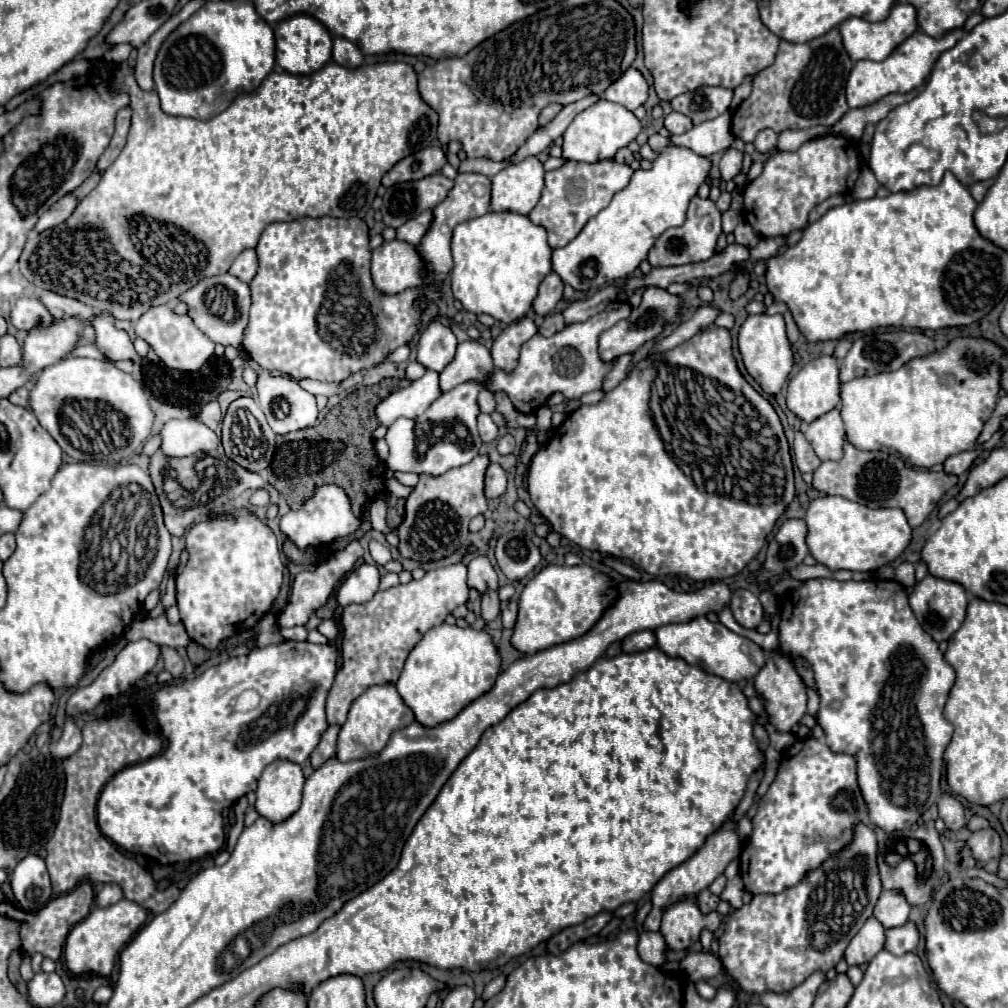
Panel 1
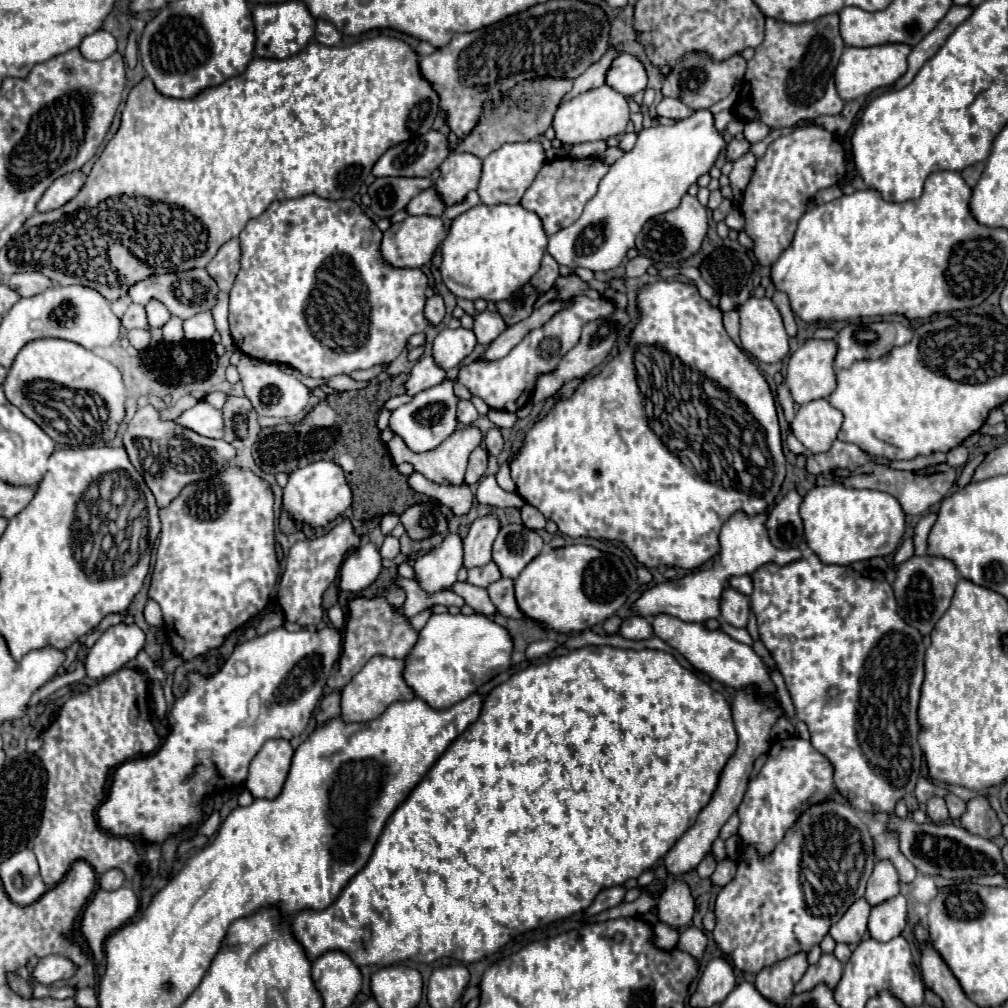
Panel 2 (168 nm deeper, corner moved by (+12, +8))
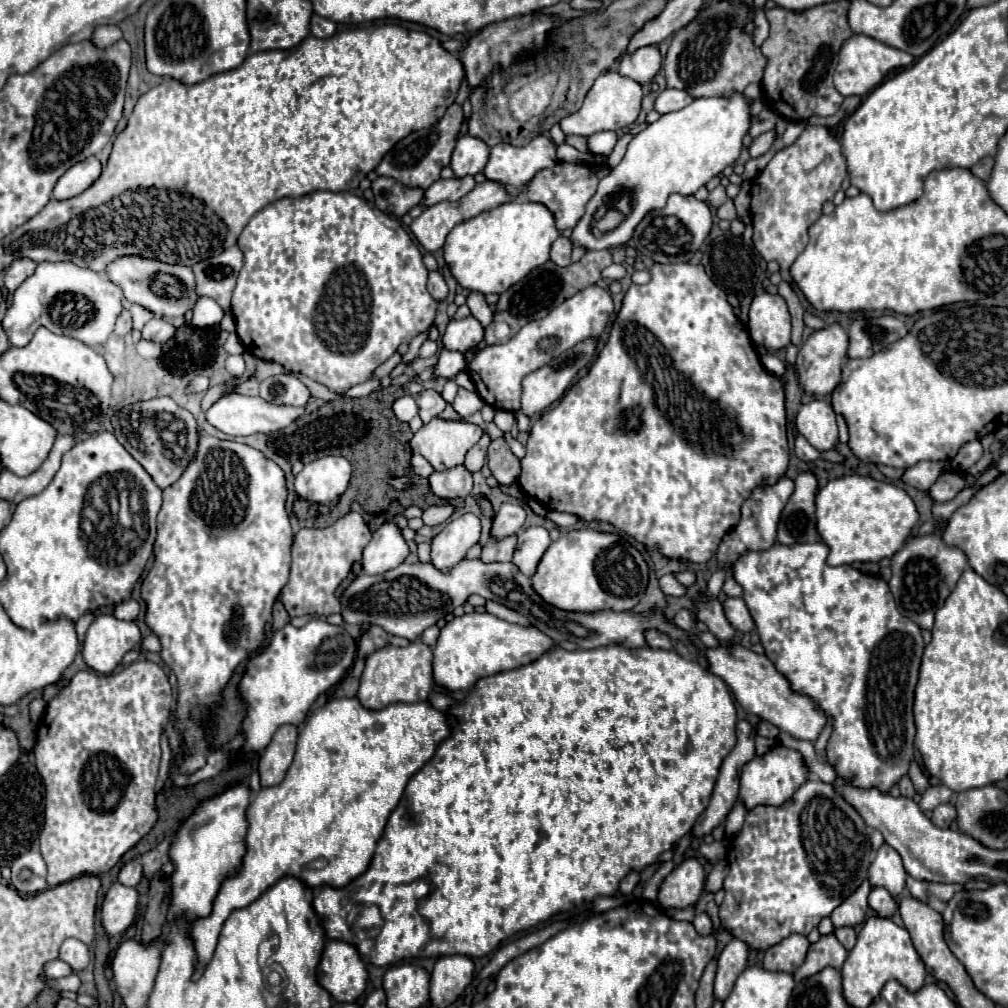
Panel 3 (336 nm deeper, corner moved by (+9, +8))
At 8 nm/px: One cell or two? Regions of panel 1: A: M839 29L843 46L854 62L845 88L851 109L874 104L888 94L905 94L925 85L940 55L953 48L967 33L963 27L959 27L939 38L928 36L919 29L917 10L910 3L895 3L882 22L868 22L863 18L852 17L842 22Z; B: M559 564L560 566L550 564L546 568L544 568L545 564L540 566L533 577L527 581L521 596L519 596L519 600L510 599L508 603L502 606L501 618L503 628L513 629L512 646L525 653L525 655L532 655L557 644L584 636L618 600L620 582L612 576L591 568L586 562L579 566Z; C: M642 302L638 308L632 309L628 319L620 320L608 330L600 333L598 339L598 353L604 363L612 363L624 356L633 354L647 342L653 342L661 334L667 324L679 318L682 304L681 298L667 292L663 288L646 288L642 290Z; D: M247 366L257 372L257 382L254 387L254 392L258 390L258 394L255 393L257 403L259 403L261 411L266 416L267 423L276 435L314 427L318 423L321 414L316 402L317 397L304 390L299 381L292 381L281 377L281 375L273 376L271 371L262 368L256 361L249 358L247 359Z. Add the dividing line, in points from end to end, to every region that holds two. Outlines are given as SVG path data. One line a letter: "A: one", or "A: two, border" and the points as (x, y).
A: two, border (919, 30), (908, 36), (883, 59), (858, 59), (854, 63)
B: two, border (519, 600), (517, 618), (513, 628)
C: one
D: one

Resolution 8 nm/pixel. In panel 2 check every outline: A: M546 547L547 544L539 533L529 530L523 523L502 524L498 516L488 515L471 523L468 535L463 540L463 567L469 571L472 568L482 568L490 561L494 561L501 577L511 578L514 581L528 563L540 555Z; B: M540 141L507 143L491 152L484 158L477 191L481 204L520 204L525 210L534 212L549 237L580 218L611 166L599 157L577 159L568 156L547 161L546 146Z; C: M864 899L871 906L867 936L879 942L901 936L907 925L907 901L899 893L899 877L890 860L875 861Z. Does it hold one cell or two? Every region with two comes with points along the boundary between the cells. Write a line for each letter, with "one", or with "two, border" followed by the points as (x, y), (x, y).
A: two, border (502, 524), (491, 543), (490, 554), (492, 560)
B: two, border (547, 161), (539, 169), (520, 198), (519, 203)
C: two, border (898, 893), (884, 900), (871, 907)

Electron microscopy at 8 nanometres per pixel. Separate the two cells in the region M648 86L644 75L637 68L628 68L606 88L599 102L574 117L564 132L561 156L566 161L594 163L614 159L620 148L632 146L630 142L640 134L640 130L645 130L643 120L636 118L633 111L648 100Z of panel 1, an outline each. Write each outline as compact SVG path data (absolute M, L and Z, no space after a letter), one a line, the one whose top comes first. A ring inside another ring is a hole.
M630 67L606 88L601 98L634 111L648 100L648 86L644 75L637 68Z
M601 98L596 104L586 108L574 117L572 123L565 130L562 143L562 157L566 161L594 163L601 160L614 159L620 148L630 147L632 140L644 132L643 120L636 118L633 111L624 108L616 102Z

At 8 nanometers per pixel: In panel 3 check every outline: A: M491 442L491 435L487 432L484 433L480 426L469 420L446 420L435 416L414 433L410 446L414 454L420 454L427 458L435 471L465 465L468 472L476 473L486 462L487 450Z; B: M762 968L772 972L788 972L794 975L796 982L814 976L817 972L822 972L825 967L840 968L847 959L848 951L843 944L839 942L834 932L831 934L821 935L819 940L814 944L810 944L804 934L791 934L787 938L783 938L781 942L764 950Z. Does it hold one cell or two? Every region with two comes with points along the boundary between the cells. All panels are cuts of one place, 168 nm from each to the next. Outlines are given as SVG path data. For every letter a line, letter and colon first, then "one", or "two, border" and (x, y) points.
A: two, border (484, 433), (465, 453), (464, 464)
B: two, border (810, 944), (803, 961), (794, 970), (794, 974)

